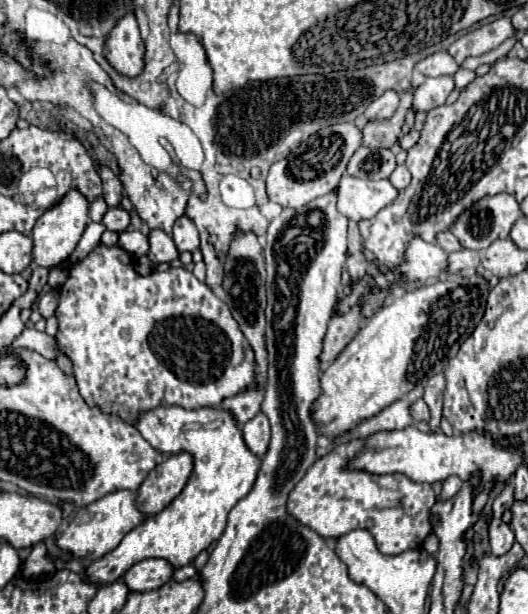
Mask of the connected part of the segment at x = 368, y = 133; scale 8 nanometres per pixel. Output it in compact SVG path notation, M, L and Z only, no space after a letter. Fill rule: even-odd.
M404 92L398 112L384 122L368 122L362 128L362 144L368 148L392 148L398 142L406 110L412 106L412 92Z

